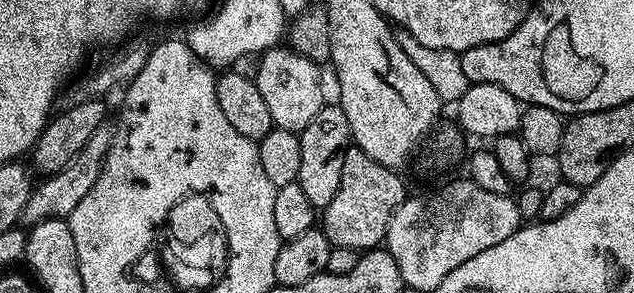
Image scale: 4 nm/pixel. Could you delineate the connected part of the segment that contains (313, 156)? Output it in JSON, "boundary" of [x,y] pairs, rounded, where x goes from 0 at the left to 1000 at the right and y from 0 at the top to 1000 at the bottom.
{"boundary":[[[517,352],[509,372],[483,420],[483,433],[472,454],[475,488],[475,556],[468,597],[483,662],[483,679],[500,713],[509,720],[527,679],[527,652],[533,652],[533,625],[539,614],[539,556],[546,543],[546,515],[557,491],[552,447],[552,406],[546,406],[546,379],[536,372],[535,355]]]}

